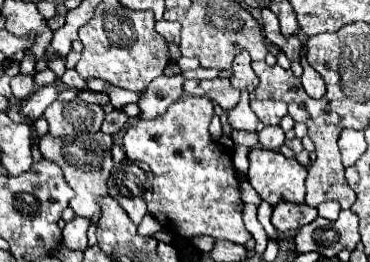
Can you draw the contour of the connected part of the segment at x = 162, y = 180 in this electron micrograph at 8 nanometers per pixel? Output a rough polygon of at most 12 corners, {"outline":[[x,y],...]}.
{"outline":[[210,99],[124,133],[152,169],[148,213],[188,239],[244,245],[232,157]]}

